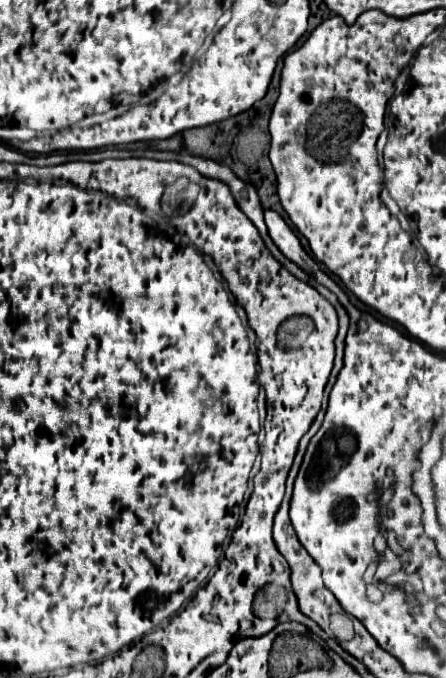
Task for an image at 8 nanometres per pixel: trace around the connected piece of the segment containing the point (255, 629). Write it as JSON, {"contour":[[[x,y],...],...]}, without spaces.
{"contour":[[[254,617],[253,627],[250,629],[252,632],[251,637],[260,637],[271,631],[277,624],[278,622],[269,623],[269,620],[256,619],[256,617]]]}

